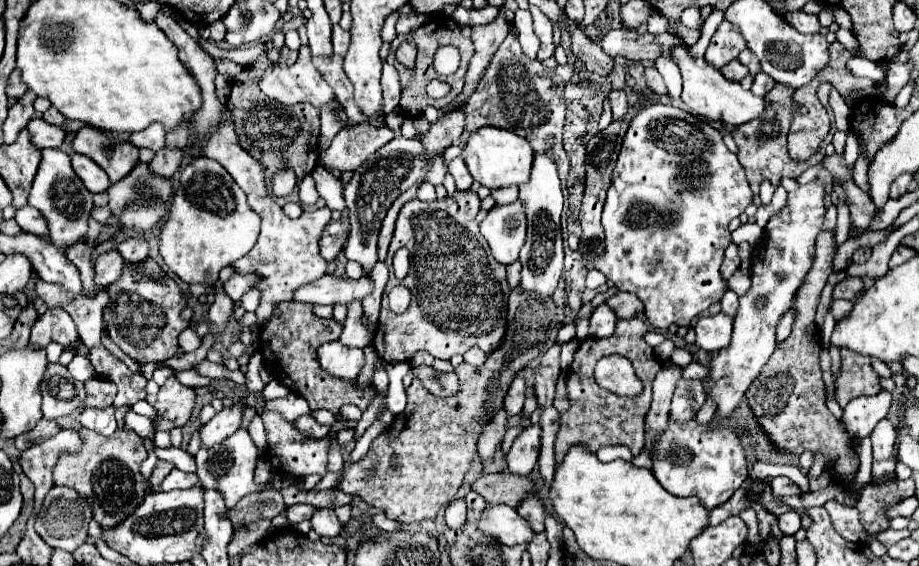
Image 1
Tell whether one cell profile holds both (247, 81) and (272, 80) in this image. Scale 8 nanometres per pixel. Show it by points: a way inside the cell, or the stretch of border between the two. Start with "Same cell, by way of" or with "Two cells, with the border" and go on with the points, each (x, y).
Two cells, with the border (269, 64), (269, 68), (264, 72), (264, 75), (260, 80), (259, 87), (260, 90), (265, 94), (265, 97), (273, 103)

